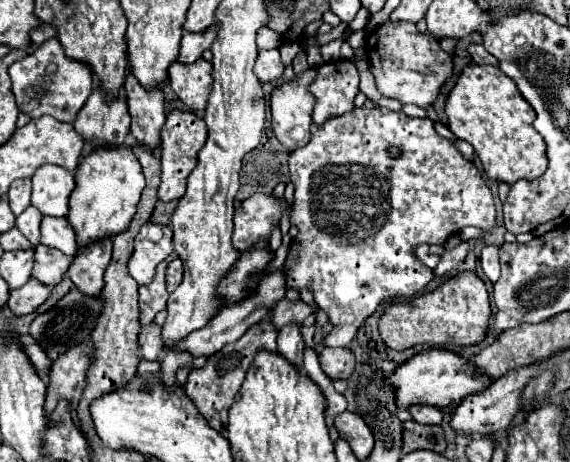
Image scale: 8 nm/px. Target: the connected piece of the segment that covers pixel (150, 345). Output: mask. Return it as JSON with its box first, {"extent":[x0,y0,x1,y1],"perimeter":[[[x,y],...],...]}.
{"extent":[139,323,163,361],"perimeter":[[[155,323],[143,327],[141,333],[139,333],[139,347],[141,347],[141,359],[157,361],[159,351],[163,347],[163,343],[161,343],[161,327],[157,327]]]}

